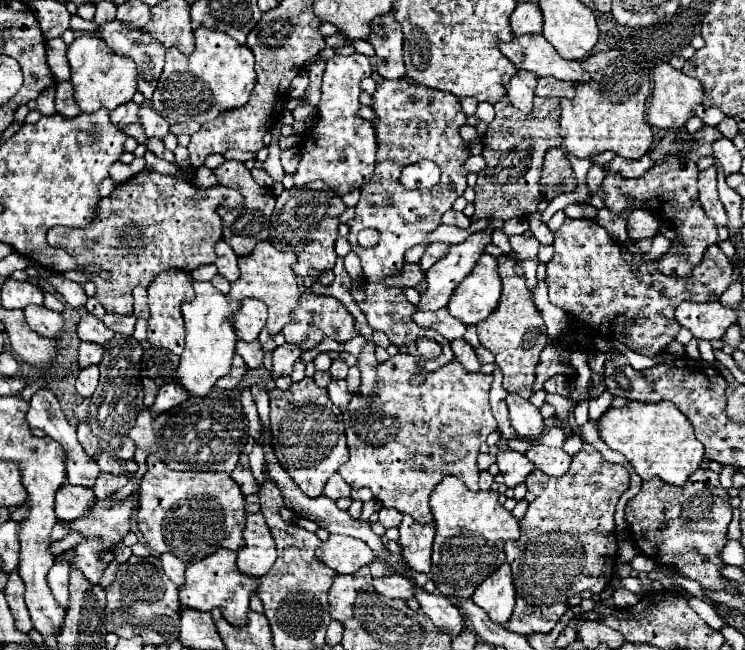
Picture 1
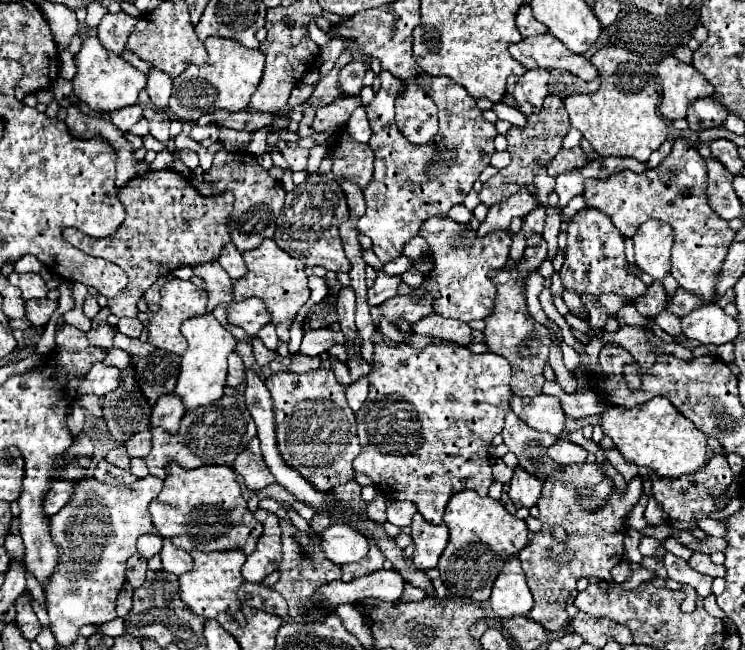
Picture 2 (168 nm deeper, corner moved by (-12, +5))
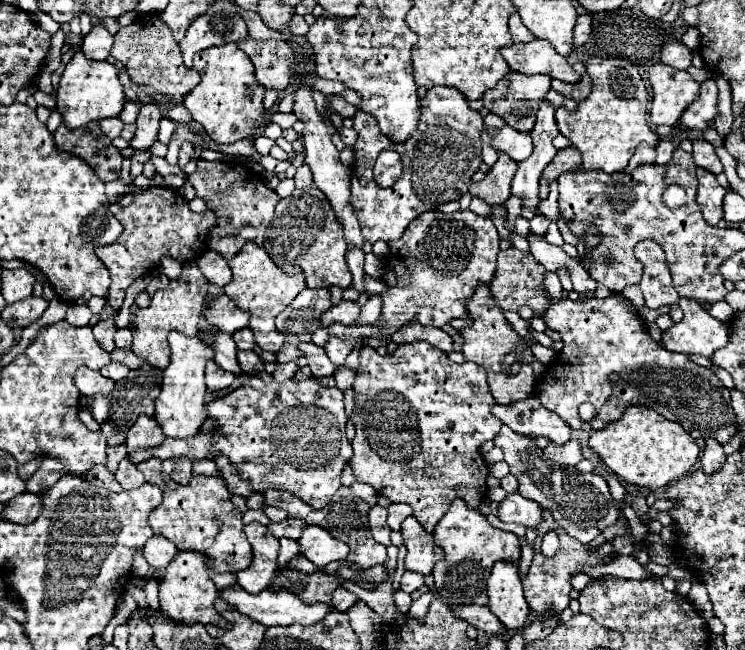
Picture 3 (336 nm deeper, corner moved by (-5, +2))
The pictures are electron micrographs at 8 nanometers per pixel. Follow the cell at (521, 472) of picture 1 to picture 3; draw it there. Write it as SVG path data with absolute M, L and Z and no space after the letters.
M511 493L499 503L499 519L503 523L517 523L527 529L537 529L541 517L543 509L537 503L521 497L519 493Z

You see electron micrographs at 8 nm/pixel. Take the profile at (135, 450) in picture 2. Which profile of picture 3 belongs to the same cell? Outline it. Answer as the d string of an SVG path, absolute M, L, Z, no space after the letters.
M315 379L307 381L289 381L289 383L265 383L265 381L247 381L239 385L229 395L215 399L205 405L207 407L207 419L213 421L211 431L201 431L195 437L189 439L165 439L157 449L141 449L137 457L133 457L133 463L141 463L145 459L157 457L157 459L179 459L187 457L191 461L211 459L215 455L225 455L239 471L241 479L251 483L253 493L265 493L267 489L279 489L287 491L313 509L325 507L331 497L341 487L339 475L343 467L349 463L353 449L345 435L347 417L343 411L343 393L333 387L321 387Z

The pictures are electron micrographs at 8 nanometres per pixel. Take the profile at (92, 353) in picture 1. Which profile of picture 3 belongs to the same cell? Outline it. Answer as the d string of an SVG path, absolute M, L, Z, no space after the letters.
M109 363L105 365L105 369L101 369L103 377L109 377L113 381L121 381L129 375L129 369L125 369L125 365L117 365L117 363Z

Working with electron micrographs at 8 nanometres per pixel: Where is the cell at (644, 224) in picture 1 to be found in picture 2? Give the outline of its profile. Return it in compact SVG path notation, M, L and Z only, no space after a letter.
M650 218L640 224L634 234L634 252L636 264L644 272L648 272L654 280L662 282L662 278L670 272L670 248L672 248L672 226Z

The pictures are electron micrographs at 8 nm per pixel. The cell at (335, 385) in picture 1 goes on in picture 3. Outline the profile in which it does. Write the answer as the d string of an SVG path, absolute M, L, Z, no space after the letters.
M303 341L297 347L303 353L303 357L307 357L307 365L309 365L313 377L321 379L321 377L333 375L335 365L329 361L329 357L325 355L325 351L321 347L317 347L313 343L303 343Z

